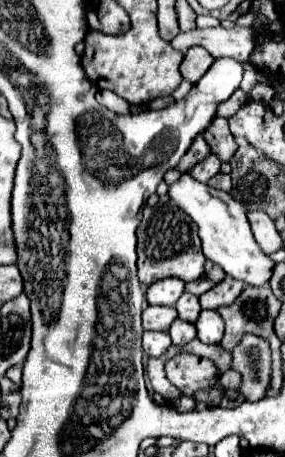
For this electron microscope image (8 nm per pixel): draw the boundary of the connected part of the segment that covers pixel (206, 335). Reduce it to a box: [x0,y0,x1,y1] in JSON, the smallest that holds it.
[194,310,224,344]

